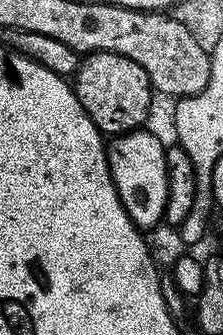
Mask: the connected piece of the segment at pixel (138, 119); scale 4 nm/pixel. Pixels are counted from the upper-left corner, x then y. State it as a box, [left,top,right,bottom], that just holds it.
[72,52,154,136]

